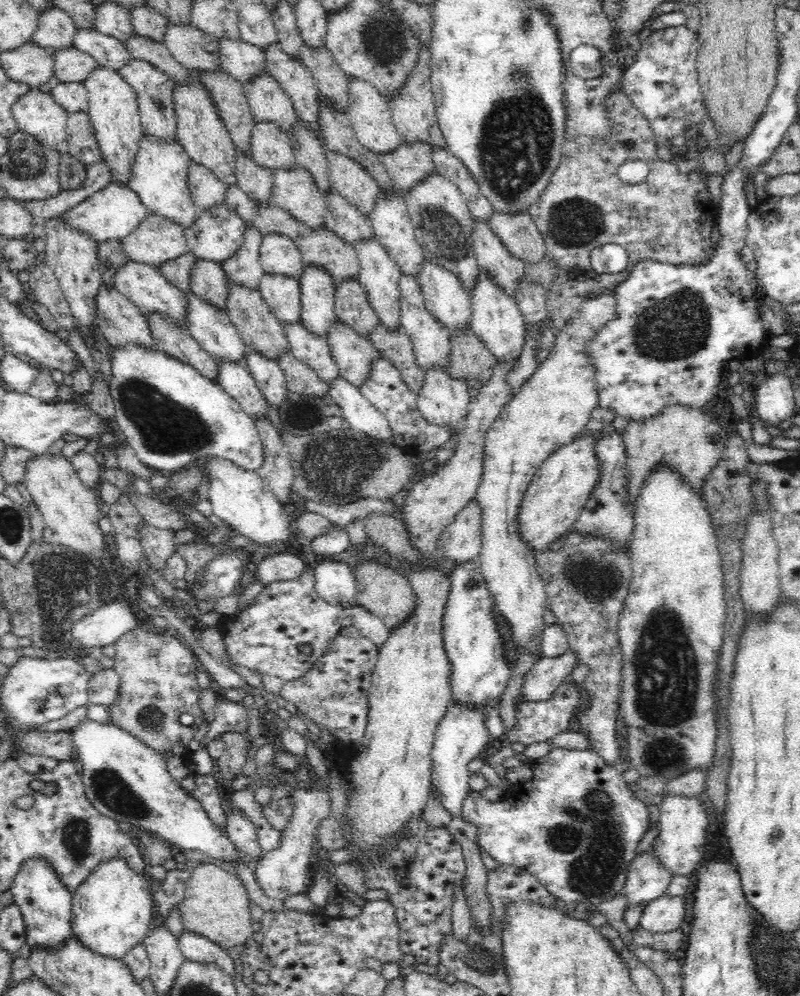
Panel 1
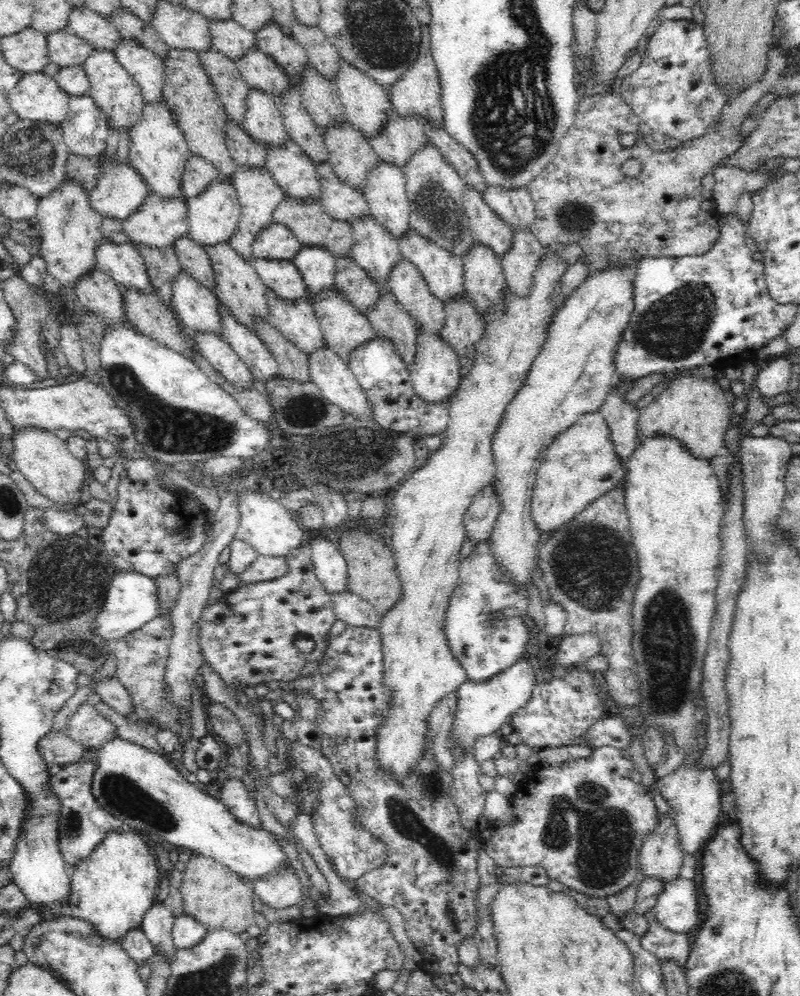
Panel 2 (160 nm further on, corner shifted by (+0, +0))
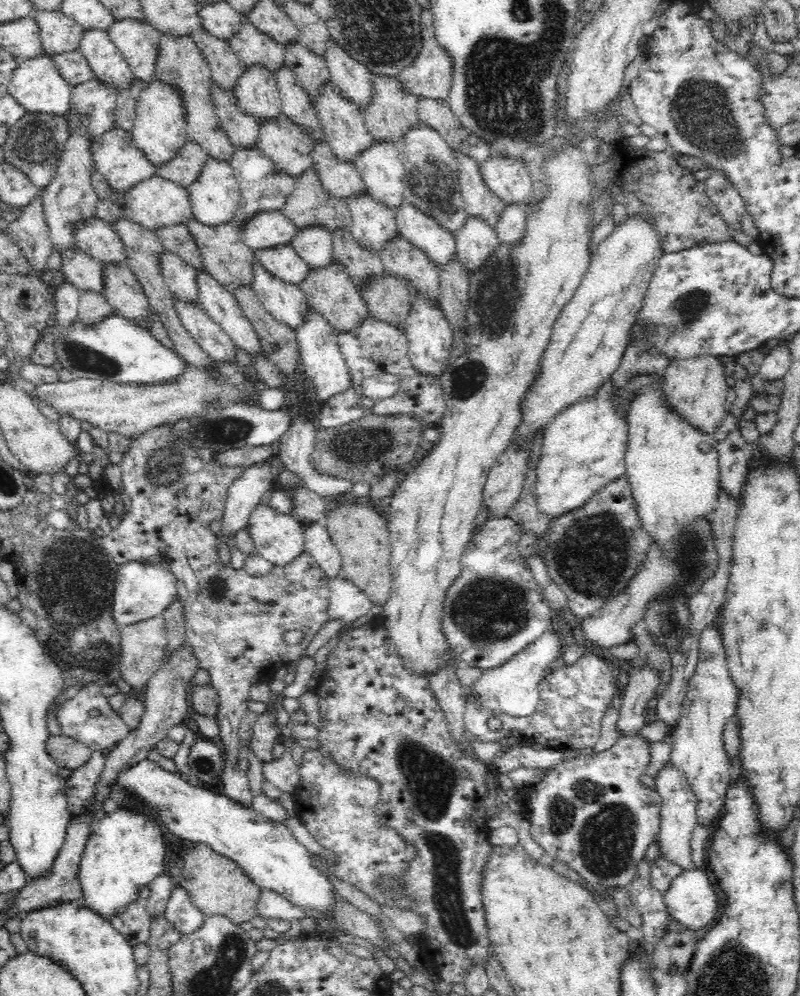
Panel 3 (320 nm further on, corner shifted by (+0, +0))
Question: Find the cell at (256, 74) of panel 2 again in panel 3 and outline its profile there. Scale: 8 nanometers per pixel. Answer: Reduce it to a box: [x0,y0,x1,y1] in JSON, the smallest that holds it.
[230,13,285,74]

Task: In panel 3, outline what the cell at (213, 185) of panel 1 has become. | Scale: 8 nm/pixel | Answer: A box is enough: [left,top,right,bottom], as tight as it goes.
[155,139,208,188]

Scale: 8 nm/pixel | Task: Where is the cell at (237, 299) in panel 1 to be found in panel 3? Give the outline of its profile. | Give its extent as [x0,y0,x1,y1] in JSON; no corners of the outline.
[186,216,255,287]

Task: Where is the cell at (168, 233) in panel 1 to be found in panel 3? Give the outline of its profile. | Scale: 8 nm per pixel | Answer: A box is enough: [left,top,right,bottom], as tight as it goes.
[123,175,193,231]

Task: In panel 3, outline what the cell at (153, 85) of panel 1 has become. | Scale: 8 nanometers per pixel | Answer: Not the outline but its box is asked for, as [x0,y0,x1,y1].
[107,19,161,86]

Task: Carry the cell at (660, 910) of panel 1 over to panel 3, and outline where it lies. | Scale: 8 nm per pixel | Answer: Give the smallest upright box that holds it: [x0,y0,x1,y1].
[663,868,720,931]

